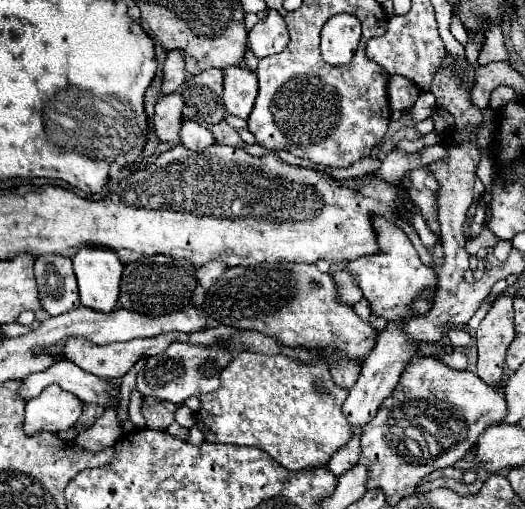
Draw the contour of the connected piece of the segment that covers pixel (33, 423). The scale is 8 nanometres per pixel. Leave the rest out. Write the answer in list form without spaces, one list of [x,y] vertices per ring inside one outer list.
[[[48,385],[38,397],[26,403],[24,433],[58,433],[74,427],[82,413],[82,401],[58,385]]]

